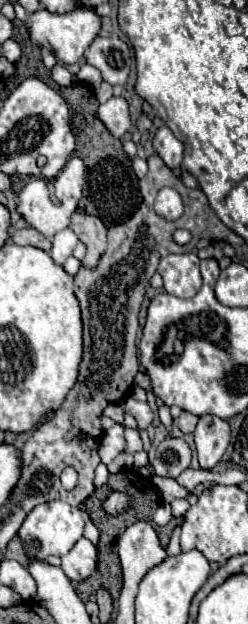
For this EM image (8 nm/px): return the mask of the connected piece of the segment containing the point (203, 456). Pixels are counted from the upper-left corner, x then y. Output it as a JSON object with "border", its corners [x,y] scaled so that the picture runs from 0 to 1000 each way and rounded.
{"border":[[[855,665],[806,668],[790,691],[782,691],[782,707],[798,720],[806,752],[871,748],[927,710],[919,675],[887,668],[855,668]]]}

